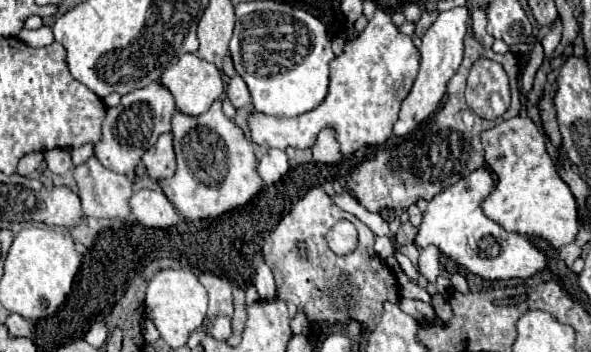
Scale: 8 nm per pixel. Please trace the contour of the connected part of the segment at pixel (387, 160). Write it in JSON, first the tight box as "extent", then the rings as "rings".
{"extent":[345,37,521,213],"rings":[[[467,37],[465,39],[465,57],[457,73],[449,79],[447,83],[447,99],[439,113],[435,113],[429,123],[427,123],[427,133],[423,133],[423,125],[419,125],[411,135],[409,141],[401,141],[395,147],[389,149],[379,149],[375,155],[369,159],[361,161],[357,167],[349,171],[345,177],[345,191],[353,191],[355,199],[371,213],[379,213],[381,209],[409,209],[413,203],[419,199],[431,201],[437,193],[445,191],[459,179],[467,177],[471,171],[479,169],[485,165],[483,159],[483,147],[481,147],[481,133],[485,129],[491,129],[493,123],[481,119],[473,111],[469,111],[463,91],[465,91],[465,81],[469,75],[471,65],[481,59],[495,59],[497,63],[505,63],[505,71],[509,75],[509,85],[511,85],[511,105],[505,111],[503,117],[499,117],[495,123],[503,119],[511,119],[519,115],[521,111],[521,95],[517,87],[517,75],[519,75],[519,63],[513,53],[505,55],[495,55],[491,49],[483,49],[483,45],[477,43],[477,39]]]}

